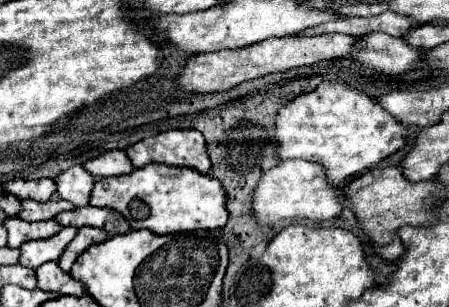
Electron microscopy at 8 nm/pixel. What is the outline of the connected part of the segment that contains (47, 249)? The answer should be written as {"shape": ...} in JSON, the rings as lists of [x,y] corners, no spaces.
{"shape":[[[63,227],[57,235],[49,237],[49,239],[35,239],[35,241],[27,241],[23,243],[21,249],[21,259],[19,263],[25,267],[33,267],[37,269],[39,265],[47,263],[47,261],[57,261],[63,253],[63,249],[71,243],[71,239],[75,237],[77,229],[75,227]]]}

